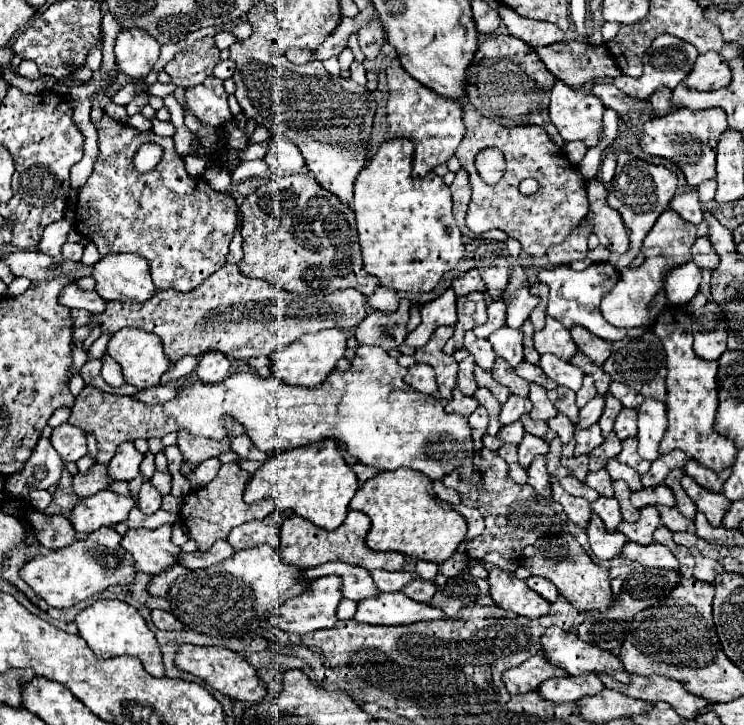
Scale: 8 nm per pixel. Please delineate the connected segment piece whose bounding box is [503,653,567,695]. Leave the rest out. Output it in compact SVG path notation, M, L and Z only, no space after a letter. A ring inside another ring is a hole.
M541 653L533 655L531 659L527 659L525 663L521 663L519 667L507 669L503 673L503 683L507 687L509 693L529 693L535 691L543 681L551 679L551 677L565 677L567 673L563 673L563 669L551 665Z

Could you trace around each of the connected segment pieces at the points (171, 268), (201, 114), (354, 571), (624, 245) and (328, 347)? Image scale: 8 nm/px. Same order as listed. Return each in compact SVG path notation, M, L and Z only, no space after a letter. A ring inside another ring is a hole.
M105 113L101 121L95 123L95 127L99 133L99 155L91 177L79 189L73 229L79 231L83 237L91 239L97 245L101 257L107 257L111 253L135 253L145 257L151 265L151 277L157 289L191 291L193 287L203 283L211 273L225 265L229 243L237 227L235 199L211 189L205 179L191 177L185 169L183 157L177 155L171 137L159 137L153 131L137 131L127 123L113 121ZM143 143L155 143L163 149L159 165L155 165L155 169L151 169L149 173L139 173L133 167L133 155Z
M207 77L205 83L187 89L185 99L189 111L205 125L213 125L219 129L225 121L233 119L227 105L223 81L217 77Z
M327 561L327 565L317 565L315 569L305 569L307 581L319 579L323 575L339 575L343 579L343 597L351 601L361 601L365 597L375 597L379 591L367 569L357 565L347 565L341 561Z
M589 181L587 183L587 195L589 195L589 219L593 221L595 233L601 241L601 245L609 247L611 251L625 253L629 249L629 235L623 219L615 209L607 205L607 189L601 181Z
M327 329L327 331L303 335L299 337L299 341L285 345L285 349L277 349L275 353L271 353L272 375L289 385L317 387L327 379L327 375L335 369L335 363L343 357L347 349L345 343L347 343L347 333L341 329Z

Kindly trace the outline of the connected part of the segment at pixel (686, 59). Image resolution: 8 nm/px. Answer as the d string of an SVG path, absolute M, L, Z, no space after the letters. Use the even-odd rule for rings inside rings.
M659 35L651 43L647 53L643 55L643 67L645 67L643 75L639 79L633 79L633 77L627 77L627 75L619 75L619 77L613 79L613 83L615 83L617 89L621 89L625 95L629 95L633 99L649 99L659 85L675 89L687 77L687 73L691 71L691 67L697 61L697 57L699 57L699 51L691 43L681 41L681 39L673 37L673 35Z

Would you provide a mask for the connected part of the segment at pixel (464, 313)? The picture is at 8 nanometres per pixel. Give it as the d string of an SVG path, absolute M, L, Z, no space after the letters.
M469 293L465 297L457 299L457 325L455 335L445 343L443 351L447 355L453 355L457 349L463 349L463 337L473 327L487 321L487 303L483 299L483 293Z

